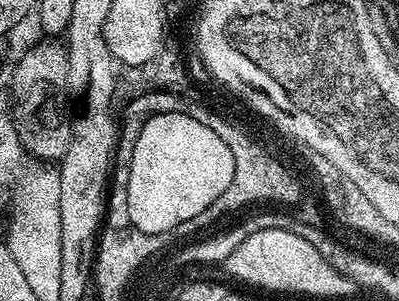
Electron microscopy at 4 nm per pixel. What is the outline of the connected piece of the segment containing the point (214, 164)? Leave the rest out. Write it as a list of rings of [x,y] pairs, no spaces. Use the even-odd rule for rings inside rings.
[[[165,113],[164,119],[152,119],[136,143],[136,160],[132,162],[132,212],[130,221],[147,235],[161,235],[166,230],[197,217],[230,186],[234,178],[234,158],[226,141],[207,128],[202,121],[186,113]]]

